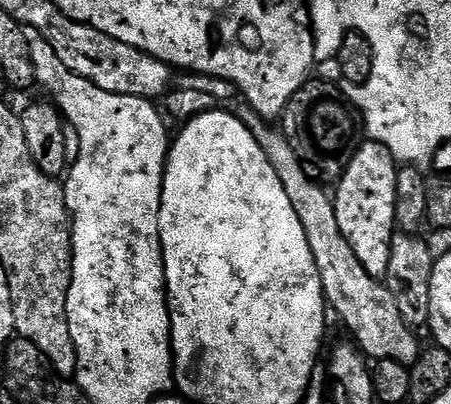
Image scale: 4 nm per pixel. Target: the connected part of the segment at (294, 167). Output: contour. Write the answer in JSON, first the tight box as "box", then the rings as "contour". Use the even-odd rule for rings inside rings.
{"box":[246,114,422,366],"contour":[[[255,114],[249,117],[246,120],[249,130],[254,134],[258,146],[262,146],[270,166],[274,166],[274,174],[278,174],[278,182],[282,182],[282,190],[286,190],[290,206],[294,206],[294,214],[298,214],[298,222],[302,222],[310,254],[314,254],[314,262],[322,278],[327,307],[331,311],[333,308],[344,319],[345,326],[352,331],[351,339],[365,357],[373,361],[393,360],[409,366],[415,364],[416,357],[422,351],[422,345],[416,341],[417,333],[409,328],[402,314],[398,314],[396,299],[392,297],[387,283],[366,274],[366,270],[352,253],[352,247],[346,242],[336,221],[333,197],[329,193],[327,196],[324,193],[327,191],[308,177],[298,154],[290,150],[290,142],[286,142],[283,131],[276,129],[275,132],[272,126],[266,126],[265,121]]]}

